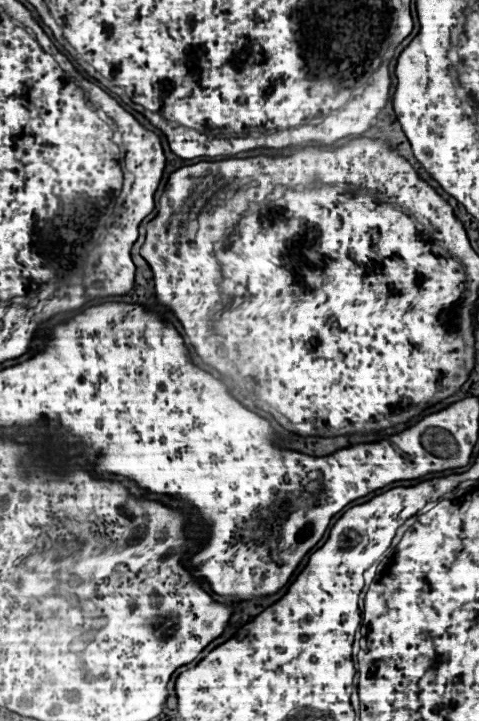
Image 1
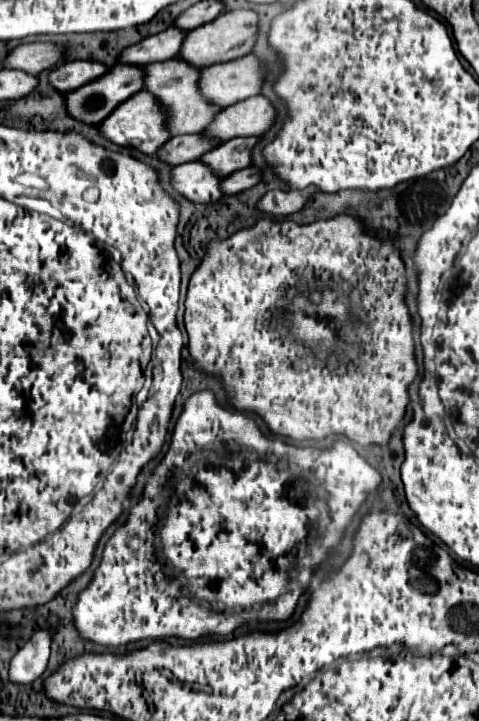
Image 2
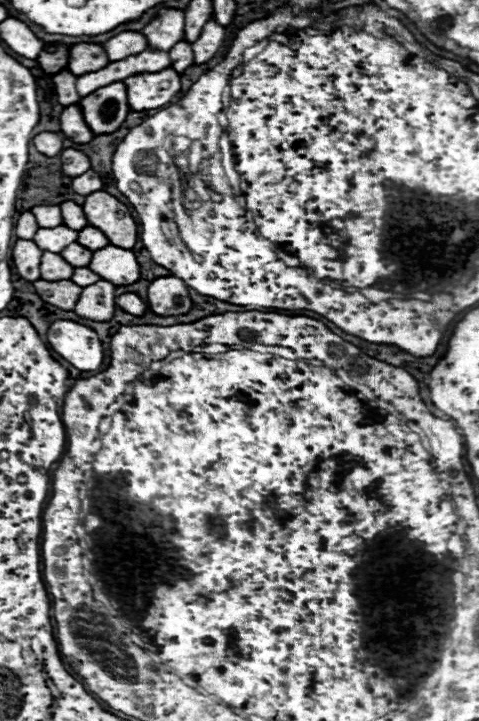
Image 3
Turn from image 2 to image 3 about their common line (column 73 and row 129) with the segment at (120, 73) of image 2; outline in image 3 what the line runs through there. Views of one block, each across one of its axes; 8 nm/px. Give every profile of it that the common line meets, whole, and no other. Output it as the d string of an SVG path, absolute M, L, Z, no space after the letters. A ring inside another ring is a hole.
M112 82L110 86L102 86L102 90L94 90L94 94L82 98L80 108L94 134L116 132L130 112L126 84Z

